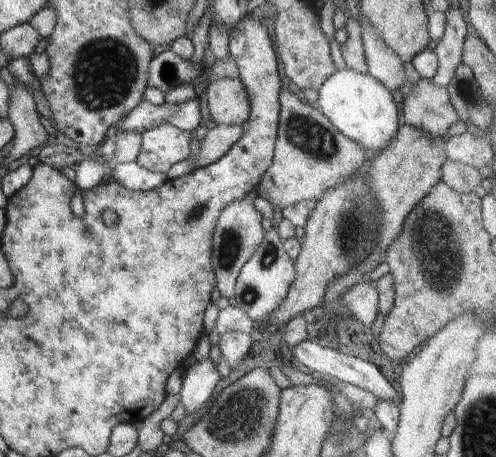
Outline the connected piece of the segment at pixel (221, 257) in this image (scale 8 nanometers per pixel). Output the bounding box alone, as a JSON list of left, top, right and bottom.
[211,196,265,297]

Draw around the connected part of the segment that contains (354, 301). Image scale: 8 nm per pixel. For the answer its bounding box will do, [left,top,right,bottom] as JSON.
[342,282,379,326]

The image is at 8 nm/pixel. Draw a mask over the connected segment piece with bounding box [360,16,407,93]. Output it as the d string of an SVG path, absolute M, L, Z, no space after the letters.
M360 16L360 26L367 74L380 82L390 93L399 90L407 81L405 64L383 44L374 28L362 16Z

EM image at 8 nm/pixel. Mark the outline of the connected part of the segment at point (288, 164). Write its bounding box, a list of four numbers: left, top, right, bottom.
[257,85,367,210]

